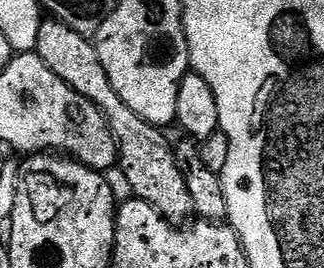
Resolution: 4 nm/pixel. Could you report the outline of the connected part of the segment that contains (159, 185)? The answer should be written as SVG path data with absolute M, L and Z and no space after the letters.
M53 19L43 20L40 35L36 35L36 52L38 58L68 87L72 87L88 103L92 103L106 116L106 123L114 133L114 141L118 145L117 168L122 169L126 181L137 200L148 203L171 223L186 223L195 216L196 210L192 194L188 191L188 183L184 183L184 175L180 175L180 167L176 163L174 145L165 137L163 130L157 125L148 123L116 95L116 87L108 79L108 71L100 64L97 44L91 38L72 31L64 23Z

